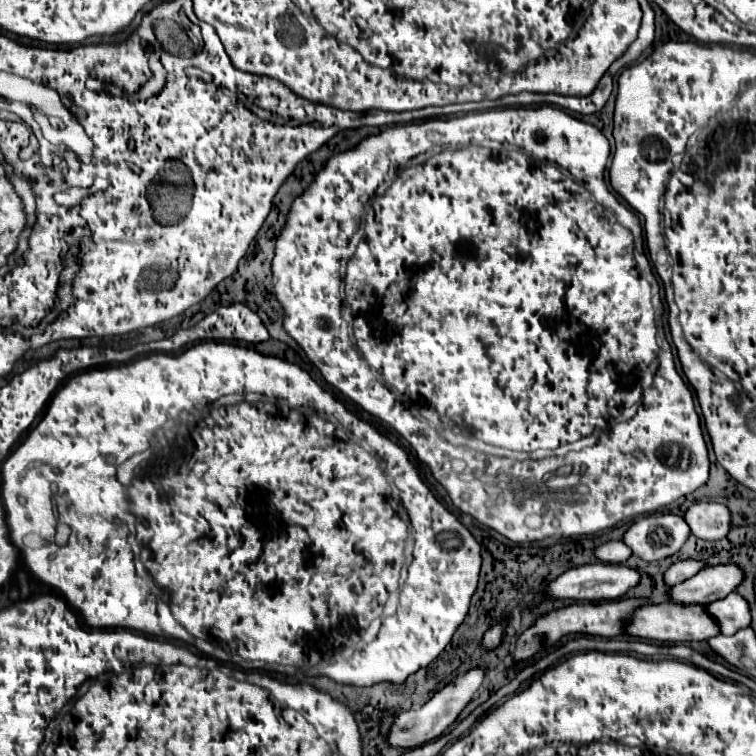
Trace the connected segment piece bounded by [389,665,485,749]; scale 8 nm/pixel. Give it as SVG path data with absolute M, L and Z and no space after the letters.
M477 665L477 667L469 669L467 673L455 677L453 683L447 683L443 689L439 689L425 705L401 713L401 715L395 719L393 727L391 727L389 745L413 749L413 747L419 747L419 745L423 745L423 743L427 743L427 741L433 741L433 739L437 739L439 735L443 735L443 733L457 721L459 713L467 707L467 703L473 699L473 695L479 691L483 679L485 679L485 667L483 667L483 665Z

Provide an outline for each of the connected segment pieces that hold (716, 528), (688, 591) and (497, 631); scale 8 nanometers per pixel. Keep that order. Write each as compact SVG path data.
M695 503L687 509L685 521L695 537L717 541L723 539L731 529L731 511L723 503Z
M713 565L705 567L701 573L671 587L671 597L677 603L711 603L717 599L725 599L733 593L745 579L745 573L739 565Z
M503 625L491 627L491 629L485 633L485 637L483 637L483 647L485 647L485 649L495 649L495 647L499 645L499 641L501 641L501 633L503 633Z

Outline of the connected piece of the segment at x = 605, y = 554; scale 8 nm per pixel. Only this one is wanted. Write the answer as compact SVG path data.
M609 541L601 547L597 547L595 555L597 555L597 559L601 559L605 563L625 563L633 555L633 551L623 541Z

